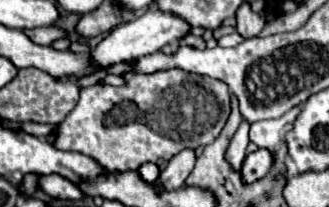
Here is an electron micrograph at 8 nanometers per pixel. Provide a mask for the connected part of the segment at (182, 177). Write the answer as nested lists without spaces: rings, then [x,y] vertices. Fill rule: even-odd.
[[[192,148],[178,152],[176,156],[172,156],[172,160],[164,168],[156,184],[162,184],[162,188],[180,188],[186,182],[188,174],[192,172],[194,164],[196,164],[196,154]]]

